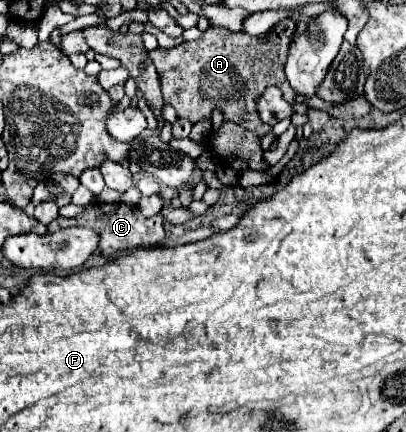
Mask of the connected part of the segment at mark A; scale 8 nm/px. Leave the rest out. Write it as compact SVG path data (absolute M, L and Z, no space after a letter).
M285 20L285 26L275 24L267 32L265 42L261 42L261 36L249 36L243 32L211 26L195 42L149 52L149 58L159 72L165 104L171 104L179 118L187 118L193 124L201 118L209 118L215 108L221 108L225 112L225 120L251 130L251 122L259 118L255 112L255 100L267 86L277 86L283 92L283 98L287 98L291 104L295 102L297 94L289 86L283 72L293 32L295 22Z

